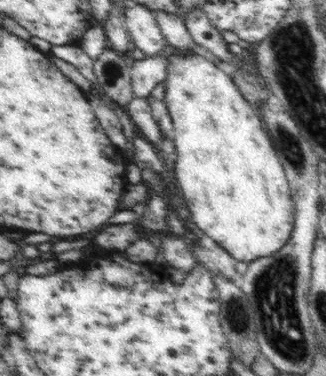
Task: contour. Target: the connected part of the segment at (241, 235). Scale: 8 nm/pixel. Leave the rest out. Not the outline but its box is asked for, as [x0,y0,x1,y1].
[164,53,295,263]

